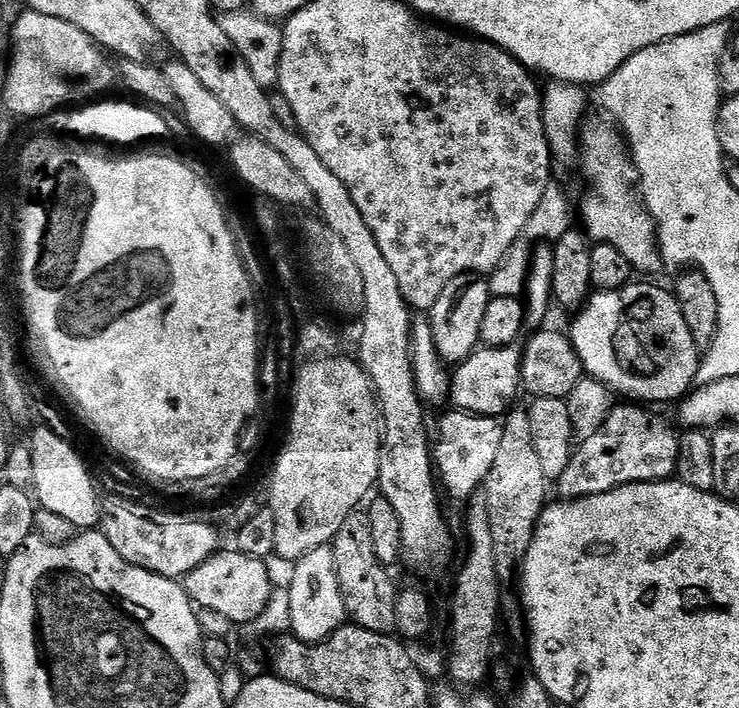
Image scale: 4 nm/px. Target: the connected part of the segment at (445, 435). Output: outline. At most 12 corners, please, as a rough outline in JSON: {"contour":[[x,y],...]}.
{"contour":[[449,410],[434,440],[445,493],[481,491],[502,442],[494,416]]}

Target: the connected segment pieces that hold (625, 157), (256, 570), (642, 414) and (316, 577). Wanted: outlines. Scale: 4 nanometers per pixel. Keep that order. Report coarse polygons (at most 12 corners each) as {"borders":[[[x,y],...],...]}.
{"borders":[[[590,125],[580,144],[589,241],[637,273],[662,264],[623,135]],[[221,550],[183,577],[197,609],[251,625],[274,591],[265,561]],[[613,407],[579,441],[564,500],[673,479],[680,437],[656,412]],[[331,547],[295,561],[291,635],[321,644],[346,622]]]}

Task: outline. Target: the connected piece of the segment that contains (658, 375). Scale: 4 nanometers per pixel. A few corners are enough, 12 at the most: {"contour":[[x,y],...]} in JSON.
{"contour":[[633,282],[575,313],[591,379],[679,401],[702,350],[669,289]]}

